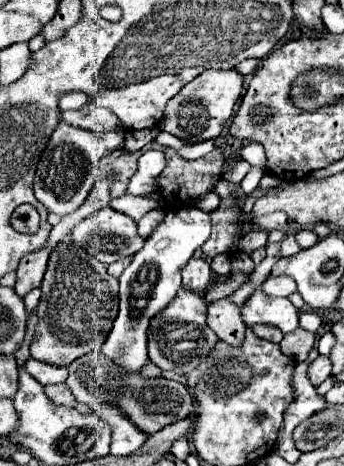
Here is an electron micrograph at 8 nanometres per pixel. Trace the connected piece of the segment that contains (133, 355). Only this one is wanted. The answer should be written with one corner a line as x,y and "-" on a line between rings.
183,207
179,211
167,213
165,221
149,235
143,249
135,253
131,265
119,277
119,315
113,323
113,329
103,343
101,351
105,357
113,359
119,367
139,373
143,365
149,363
147,355
147,329
151,319
161,313
181,289
181,269
193,257
211,233
211,215
197,207

